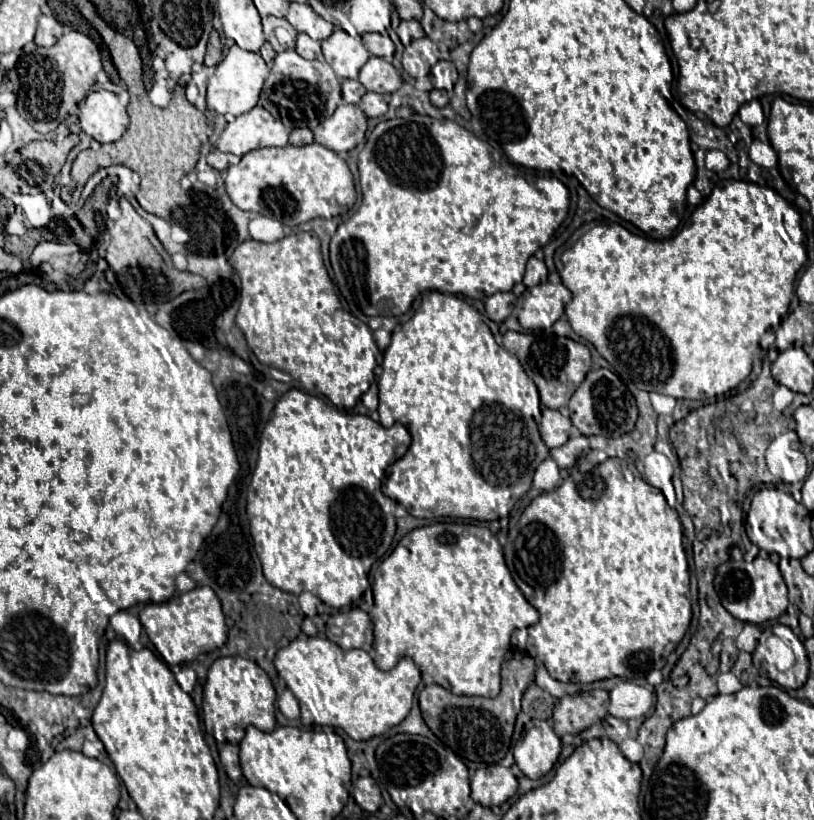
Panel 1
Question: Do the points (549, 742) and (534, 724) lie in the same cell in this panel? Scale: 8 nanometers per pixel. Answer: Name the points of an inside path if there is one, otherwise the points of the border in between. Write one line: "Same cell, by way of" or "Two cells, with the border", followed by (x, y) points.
Same cell, by way of (545, 731)

